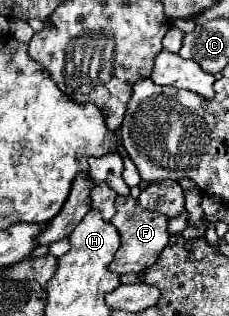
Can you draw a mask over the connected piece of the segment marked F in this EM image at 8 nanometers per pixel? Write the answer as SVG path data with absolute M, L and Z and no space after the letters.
M130 195L118 197L116 199L116 215L112 217L112 225L118 229L122 243L120 243L120 249L116 251L114 261L110 263L110 269L118 275L124 275L124 273L130 273L130 271L146 271L146 267L154 265L158 255L162 253L162 249L166 247L168 237L170 237L168 221L170 219L166 215L142 209L138 205L138 201L132 199Z

